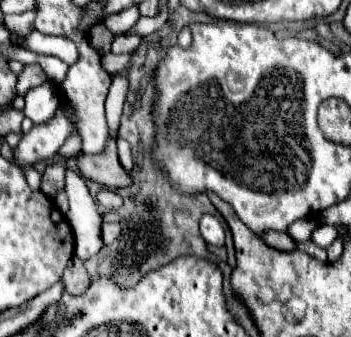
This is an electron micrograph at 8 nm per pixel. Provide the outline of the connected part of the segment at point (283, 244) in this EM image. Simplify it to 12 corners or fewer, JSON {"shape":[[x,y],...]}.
{"shape":[[267,232],[265,244],[279,250],[291,252],[297,248],[289,234]]}

